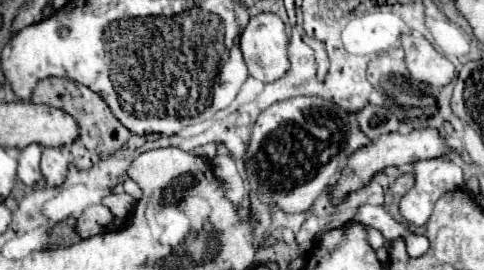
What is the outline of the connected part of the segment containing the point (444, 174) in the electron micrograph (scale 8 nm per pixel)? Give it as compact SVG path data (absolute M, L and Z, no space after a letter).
M448 159L412 163L416 183L400 201L400 213L414 225L424 225L434 211L434 203L448 191L462 187L462 169Z

